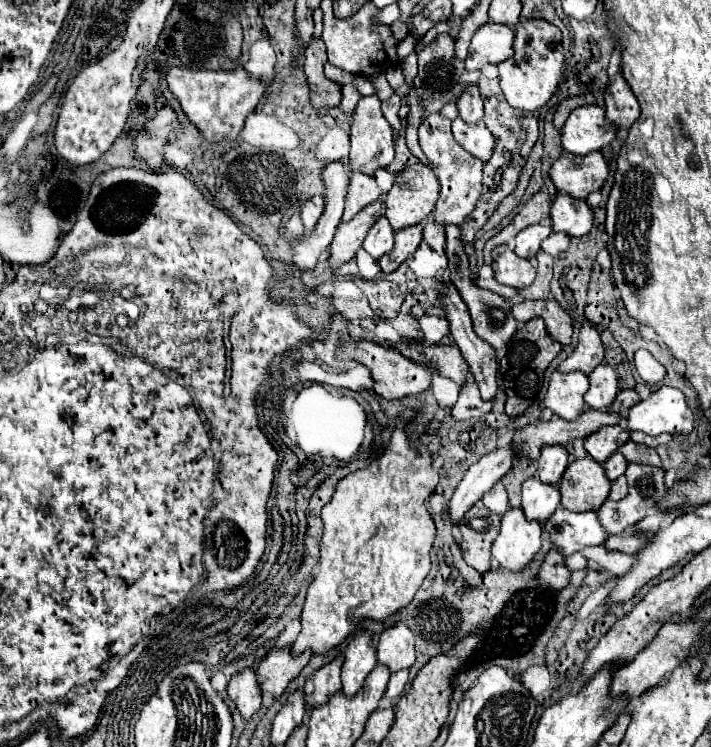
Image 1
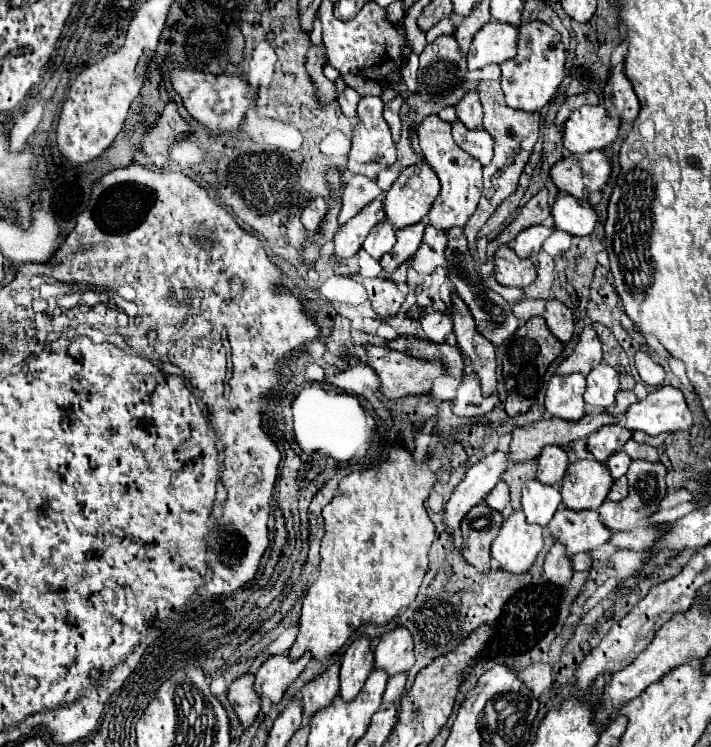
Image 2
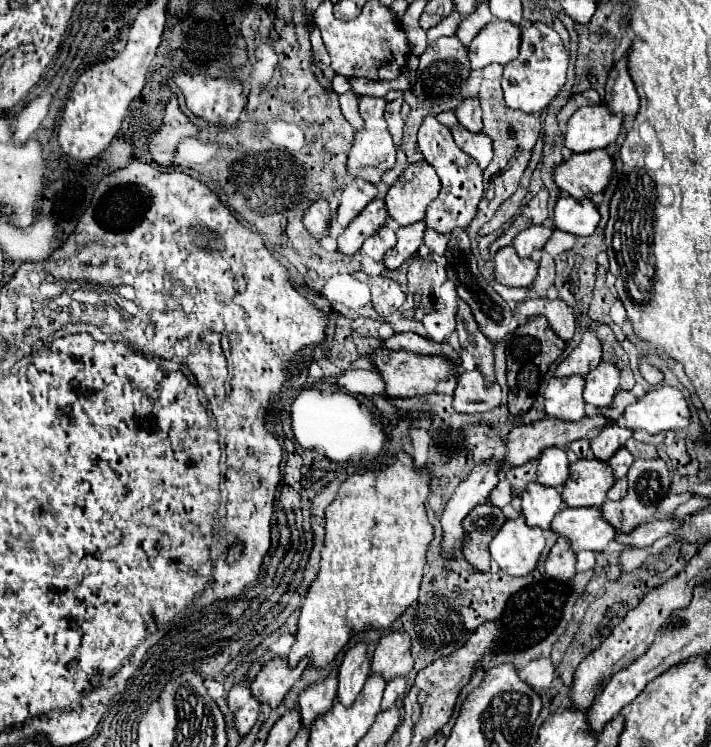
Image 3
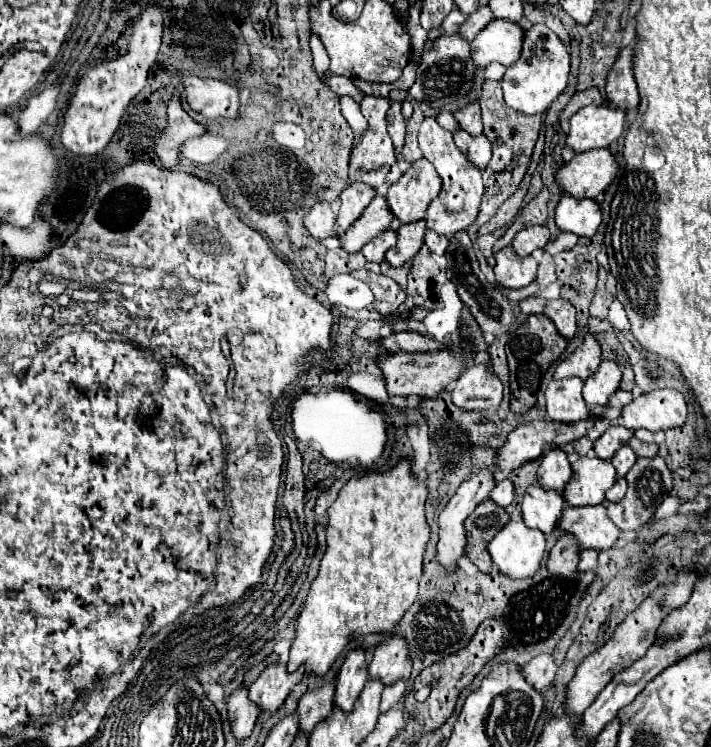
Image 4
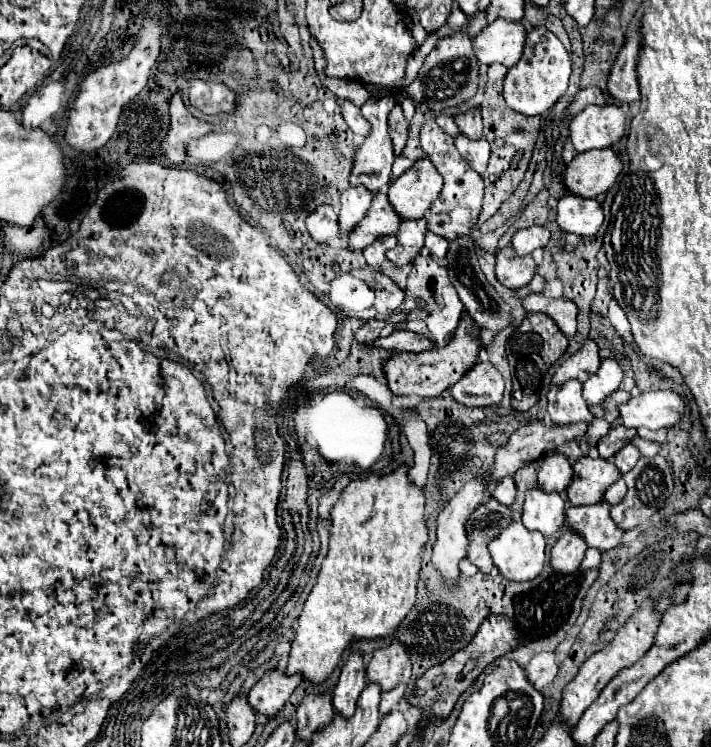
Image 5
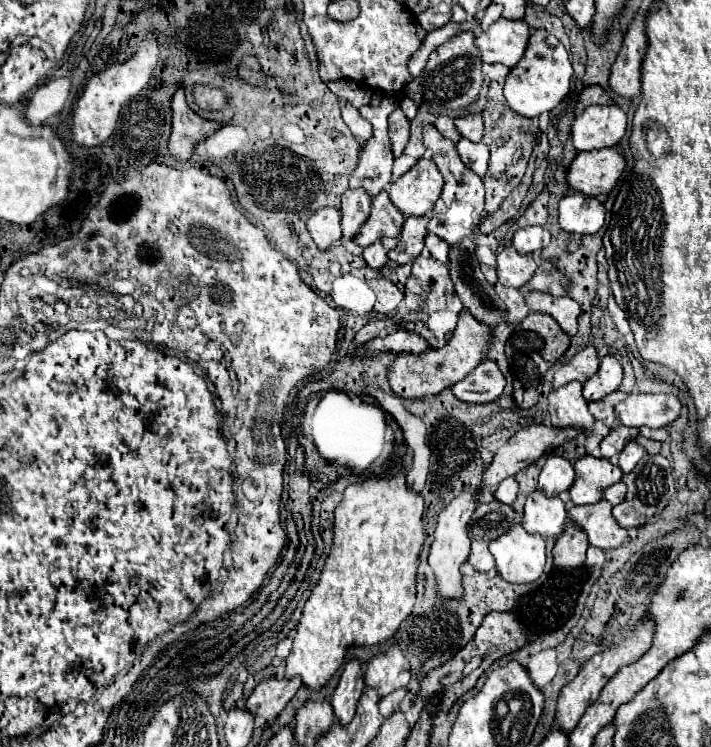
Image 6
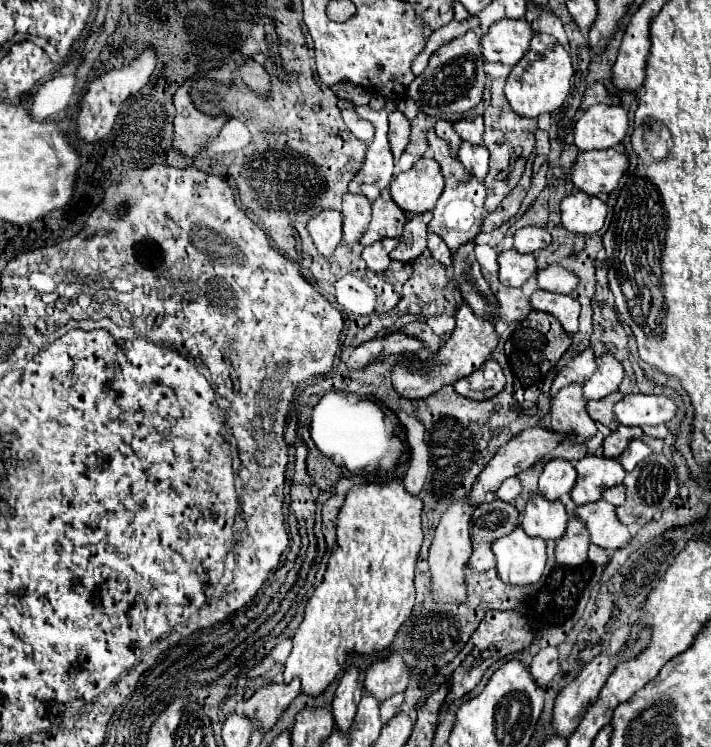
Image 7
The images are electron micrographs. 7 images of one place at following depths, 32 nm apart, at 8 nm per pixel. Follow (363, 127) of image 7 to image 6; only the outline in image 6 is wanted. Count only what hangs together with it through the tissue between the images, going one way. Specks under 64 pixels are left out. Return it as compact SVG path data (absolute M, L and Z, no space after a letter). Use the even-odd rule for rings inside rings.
M352 104L342 106L342 118L344 118L346 126L352 130L352 134L358 136L360 142L366 142L366 140L370 138L370 134L372 134L372 132L370 132L372 126L370 126L362 116L360 116L358 108L354 108Z

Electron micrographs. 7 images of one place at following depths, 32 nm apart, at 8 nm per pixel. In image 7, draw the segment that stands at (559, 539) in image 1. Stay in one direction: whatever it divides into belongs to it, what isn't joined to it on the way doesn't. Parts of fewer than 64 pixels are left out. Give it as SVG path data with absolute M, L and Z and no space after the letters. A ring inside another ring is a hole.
M606 500L576 506L574 516L586 524L588 534L590 534L590 542L600 548L616 550L632 540L628 526L624 526L616 518L614 506L608 504Z

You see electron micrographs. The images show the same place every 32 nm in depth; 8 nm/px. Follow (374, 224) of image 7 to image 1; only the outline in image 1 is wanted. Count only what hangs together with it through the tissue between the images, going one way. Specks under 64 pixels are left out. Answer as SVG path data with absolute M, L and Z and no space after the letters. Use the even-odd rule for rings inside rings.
M374 202L374 204L368 204L368 208L356 214L352 220L338 224L334 240L330 244L330 258L328 258L330 268L336 270L350 258L354 258L356 250L364 242L368 228L376 222L376 218L380 218L380 214L382 214L382 204Z

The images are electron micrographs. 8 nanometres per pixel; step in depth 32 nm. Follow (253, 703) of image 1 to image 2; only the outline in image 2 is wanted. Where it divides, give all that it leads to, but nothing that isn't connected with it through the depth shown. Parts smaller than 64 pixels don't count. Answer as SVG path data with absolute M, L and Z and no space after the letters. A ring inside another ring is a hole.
M242 674L228 686L228 700L232 702L240 722L248 728L260 712L260 696L254 690L254 674Z

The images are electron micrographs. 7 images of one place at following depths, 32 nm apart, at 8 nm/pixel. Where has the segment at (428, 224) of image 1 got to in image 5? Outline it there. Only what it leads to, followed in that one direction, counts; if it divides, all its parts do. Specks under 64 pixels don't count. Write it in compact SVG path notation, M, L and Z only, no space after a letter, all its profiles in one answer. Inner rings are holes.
M426 232L426 248L428 248L434 256L444 258L444 256L446 256L446 250L448 250L448 242L446 242L444 238L432 234L432 232Z

